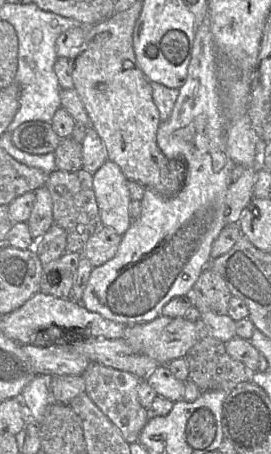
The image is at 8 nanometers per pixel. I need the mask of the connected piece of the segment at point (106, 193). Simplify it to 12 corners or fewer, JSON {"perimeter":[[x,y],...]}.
{"perimeter":[[109,159],[93,174],[101,222],[131,226],[128,181]]}

